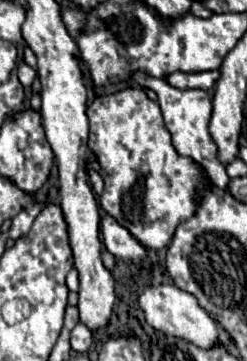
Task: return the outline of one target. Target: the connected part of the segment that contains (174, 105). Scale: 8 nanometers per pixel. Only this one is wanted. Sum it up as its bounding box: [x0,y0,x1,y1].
[133,74,229,190]

